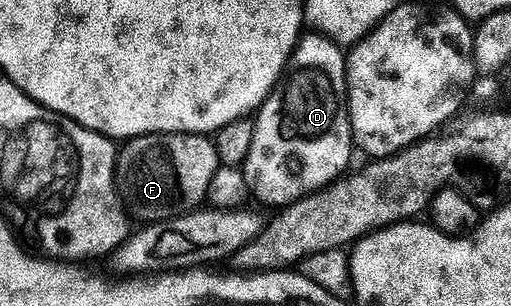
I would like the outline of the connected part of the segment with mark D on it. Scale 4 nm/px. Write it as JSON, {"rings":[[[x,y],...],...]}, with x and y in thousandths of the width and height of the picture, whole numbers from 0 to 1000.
{"rings":[[[593,114],[564,199],[550,288],[530,301],[505,356],[499,405],[489,386],[464,392],[415,444],[429,539],[436,549],[477,539],[491,644],[513,667],[530,667],[536,686],[652,605],[683,542],[685,484],[695,480],[677,324],[677,183],[663,147],[636,118]]]}

